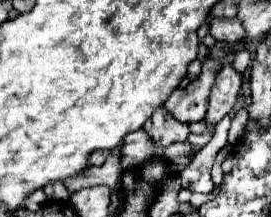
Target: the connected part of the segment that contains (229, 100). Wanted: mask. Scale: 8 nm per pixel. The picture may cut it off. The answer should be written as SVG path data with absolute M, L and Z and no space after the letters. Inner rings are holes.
M228 63L220 69L216 83L212 87L210 93L210 105L206 111L206 121L216 125L226 113L232 111L232 107L236 105L238 93L242 87L242 73L234 71L234 65Z

